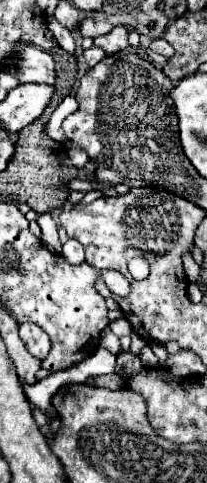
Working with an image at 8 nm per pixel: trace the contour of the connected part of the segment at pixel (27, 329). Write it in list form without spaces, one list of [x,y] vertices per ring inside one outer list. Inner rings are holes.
[[[19,324],[19,336],[25,342],[27,350],[35,358],[41,358],[43,360],[49,354],[49,348],[51,348],[49,336],[37,324]]]

